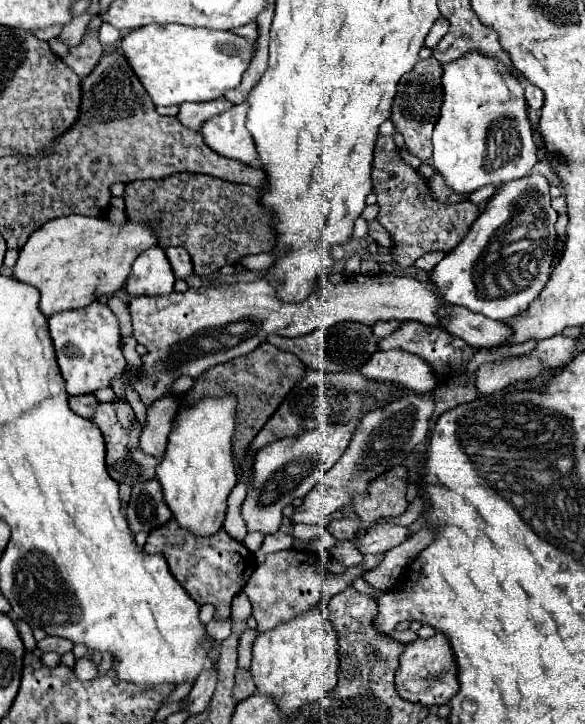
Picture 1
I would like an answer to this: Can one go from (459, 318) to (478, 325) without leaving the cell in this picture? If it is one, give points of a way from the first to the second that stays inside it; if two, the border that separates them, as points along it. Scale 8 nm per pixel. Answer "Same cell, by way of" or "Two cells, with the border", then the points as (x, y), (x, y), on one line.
Same cell, by way of (469, 318)

